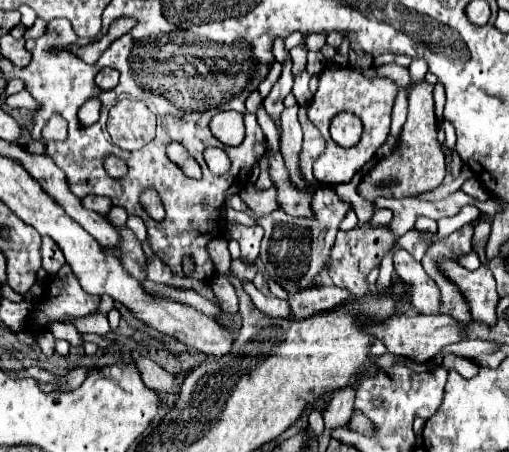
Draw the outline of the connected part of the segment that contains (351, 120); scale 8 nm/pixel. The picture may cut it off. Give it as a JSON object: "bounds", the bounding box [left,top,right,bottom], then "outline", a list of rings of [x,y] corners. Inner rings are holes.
{"bounds":[331,112,361,146],"outline":[[[341,112],[331,120],[331,138],[339,144],[339,146],[355,146],[361,140],[361,120],[357,120],[357,116],[349,114],[349,112]]]}

